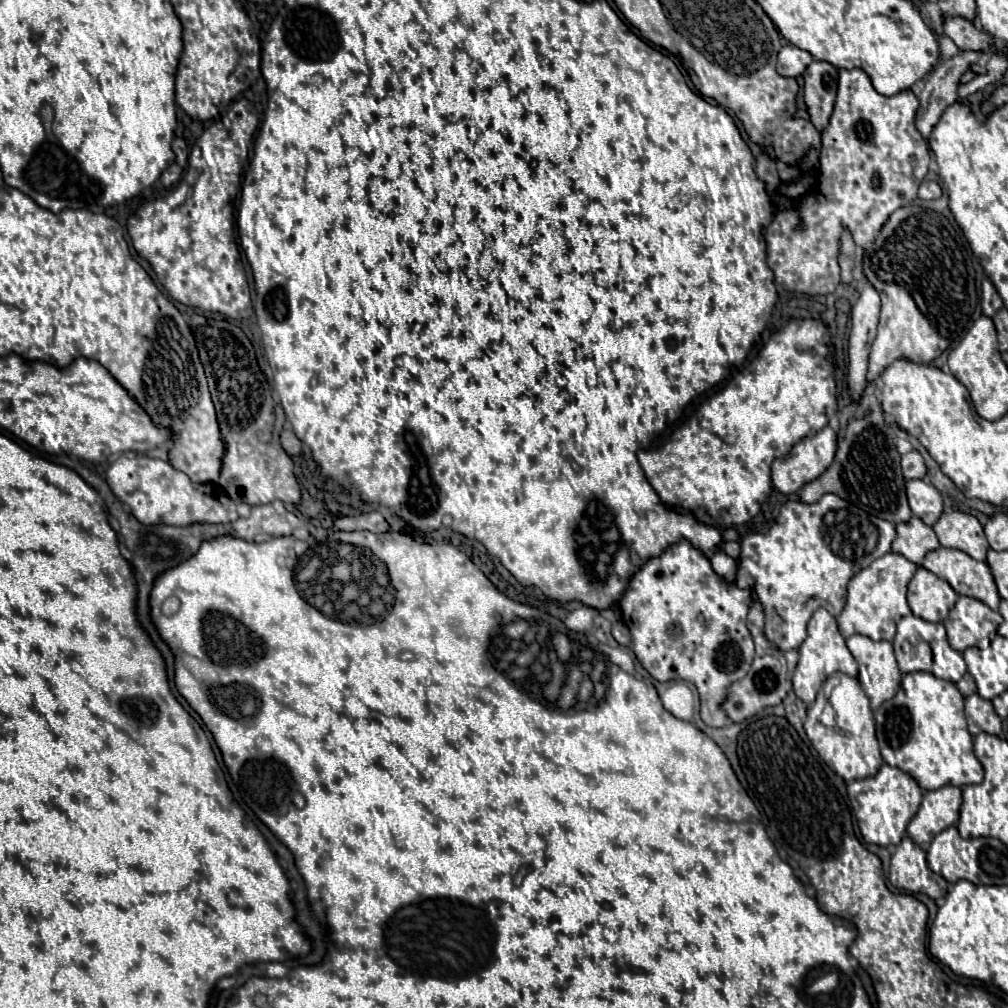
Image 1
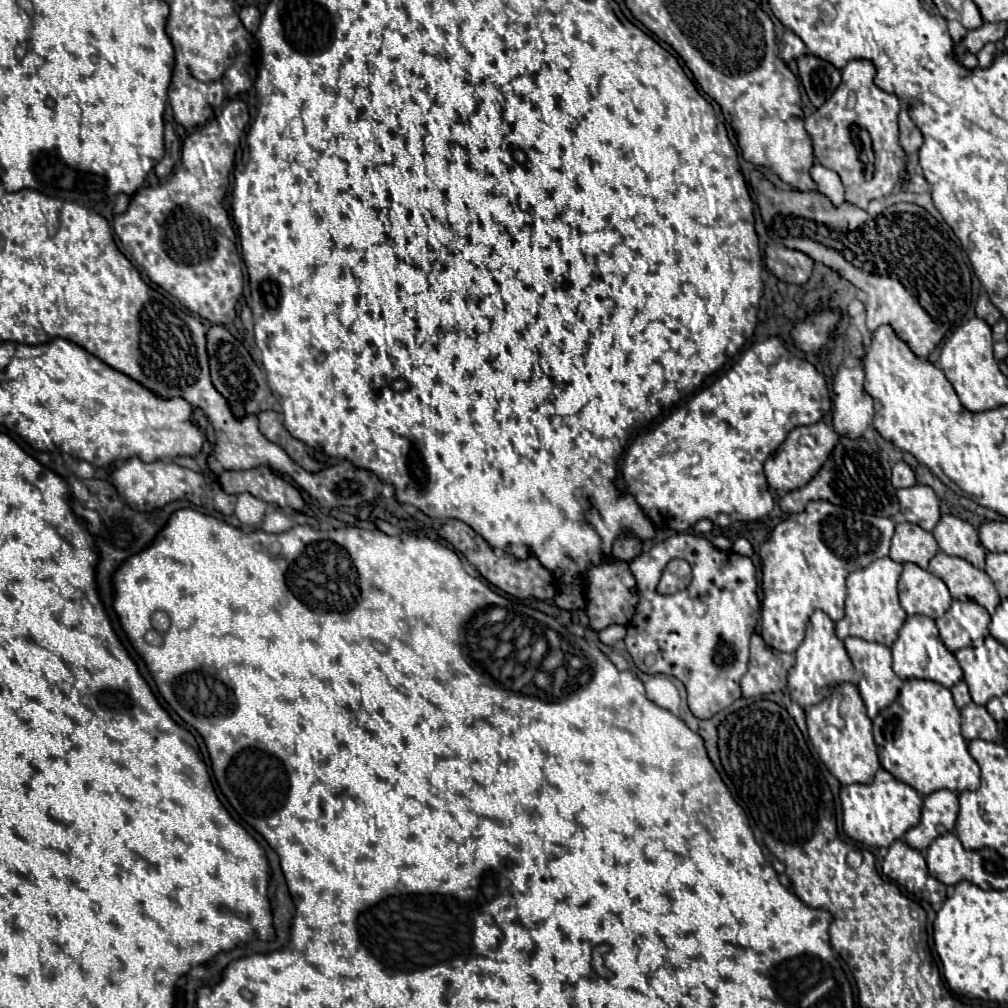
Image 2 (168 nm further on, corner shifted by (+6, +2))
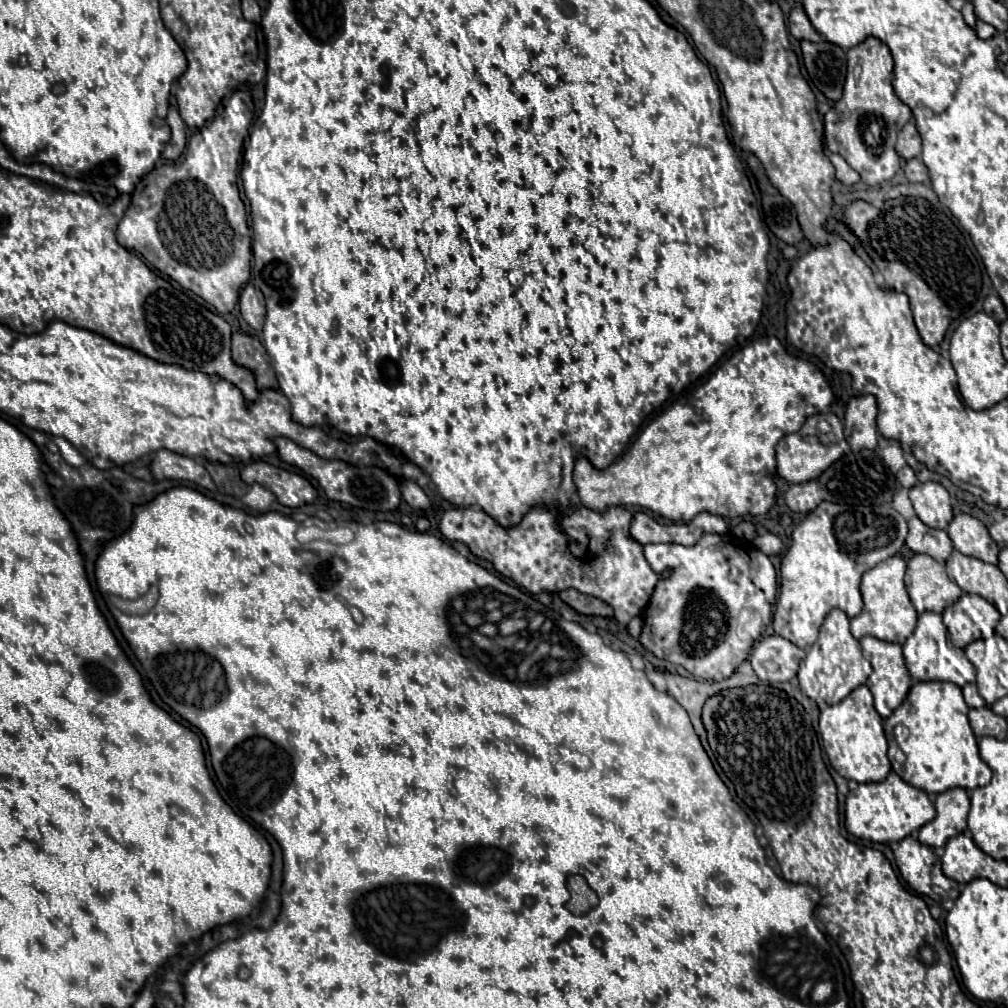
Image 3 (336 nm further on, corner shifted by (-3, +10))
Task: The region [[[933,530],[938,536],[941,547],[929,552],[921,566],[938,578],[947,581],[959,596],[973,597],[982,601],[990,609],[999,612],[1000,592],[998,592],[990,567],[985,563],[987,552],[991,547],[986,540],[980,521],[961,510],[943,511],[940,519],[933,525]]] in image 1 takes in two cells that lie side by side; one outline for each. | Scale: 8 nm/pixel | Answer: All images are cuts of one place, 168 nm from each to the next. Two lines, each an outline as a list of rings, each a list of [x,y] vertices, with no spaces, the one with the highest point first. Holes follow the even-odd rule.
[[[961,510],[943,511],[940,519],[933,525],[933,530],[942,547],[964,551],[972,559],[986,562],[987,552],[991,547],[982,524],[973,515]]]
[[[941,546],[935,551],[929,552],[921,566],[924,569],[928,569],[931,573],[934,573],[938,578],[947,581],[959,596],[967,595],[967,597],[973,597],[973,599],[982,601],[990,609],[999,612],[1001,603],[1000,592],[998,592],[994,576],[992,576],[992,572],[990,572],[990,567],[988,567],[987,563],[972,559],[964,551],[947,549]]]

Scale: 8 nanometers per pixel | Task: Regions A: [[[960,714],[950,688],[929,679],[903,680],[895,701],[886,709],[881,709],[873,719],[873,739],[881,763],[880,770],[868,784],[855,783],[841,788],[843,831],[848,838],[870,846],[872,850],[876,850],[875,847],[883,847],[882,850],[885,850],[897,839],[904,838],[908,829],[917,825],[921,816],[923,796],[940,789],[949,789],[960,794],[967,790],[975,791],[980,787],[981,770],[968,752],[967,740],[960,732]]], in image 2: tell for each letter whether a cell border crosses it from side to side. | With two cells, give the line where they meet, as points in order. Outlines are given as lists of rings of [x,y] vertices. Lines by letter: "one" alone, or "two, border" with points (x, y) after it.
A: two, border (881, 768), (885, 768), (896, 778), (909, 784), (922, 796)

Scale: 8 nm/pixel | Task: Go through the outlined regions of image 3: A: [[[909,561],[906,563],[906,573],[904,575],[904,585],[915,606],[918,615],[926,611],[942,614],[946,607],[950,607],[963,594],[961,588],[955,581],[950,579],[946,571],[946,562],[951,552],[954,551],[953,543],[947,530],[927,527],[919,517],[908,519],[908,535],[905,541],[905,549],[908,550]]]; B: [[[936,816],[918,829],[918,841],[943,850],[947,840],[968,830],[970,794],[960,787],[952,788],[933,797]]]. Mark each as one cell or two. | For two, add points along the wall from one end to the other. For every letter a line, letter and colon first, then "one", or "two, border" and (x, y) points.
A: two, border (911, 554), (928, 554), (938, 562), (945, 564)
B: one

